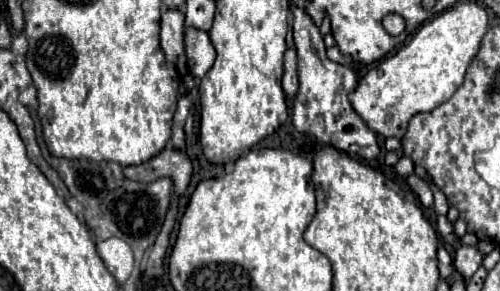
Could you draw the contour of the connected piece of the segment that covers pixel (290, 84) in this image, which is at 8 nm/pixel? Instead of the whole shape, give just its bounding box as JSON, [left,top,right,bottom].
[282,48,298,98]

